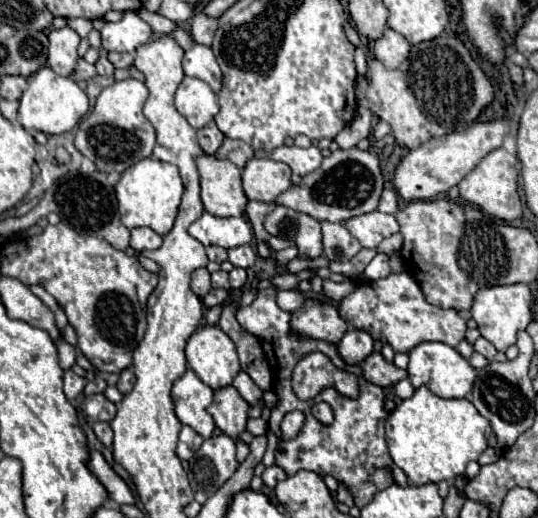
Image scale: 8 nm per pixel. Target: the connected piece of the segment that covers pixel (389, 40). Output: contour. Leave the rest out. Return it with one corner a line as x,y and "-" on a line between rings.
385,29
383,37
371,43
373,55
387,67
387,69
397,69
409,55
411,45
407,43
407,39
399,33
395,33
393,29

